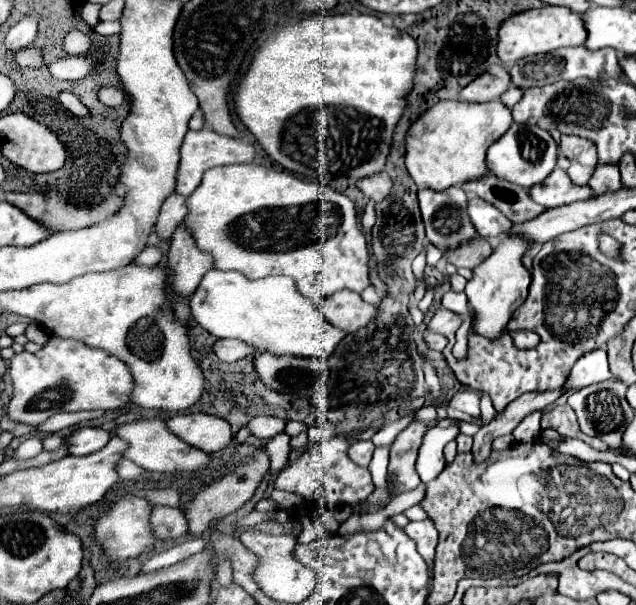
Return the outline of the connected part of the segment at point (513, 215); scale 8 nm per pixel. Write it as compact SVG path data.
M488 175L482 181L464 183L462 189L466 193L472 191L480 195L484 201L498 207L512 223L522 223L526 219L532 219L534 215L540 215L546 209L544 205L538 205L532 201L526 187L520 187L496 175Z

